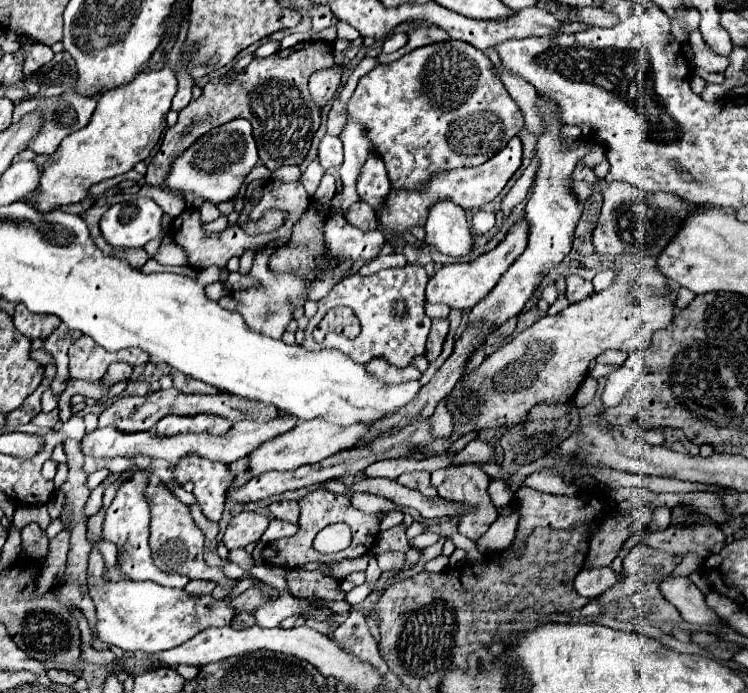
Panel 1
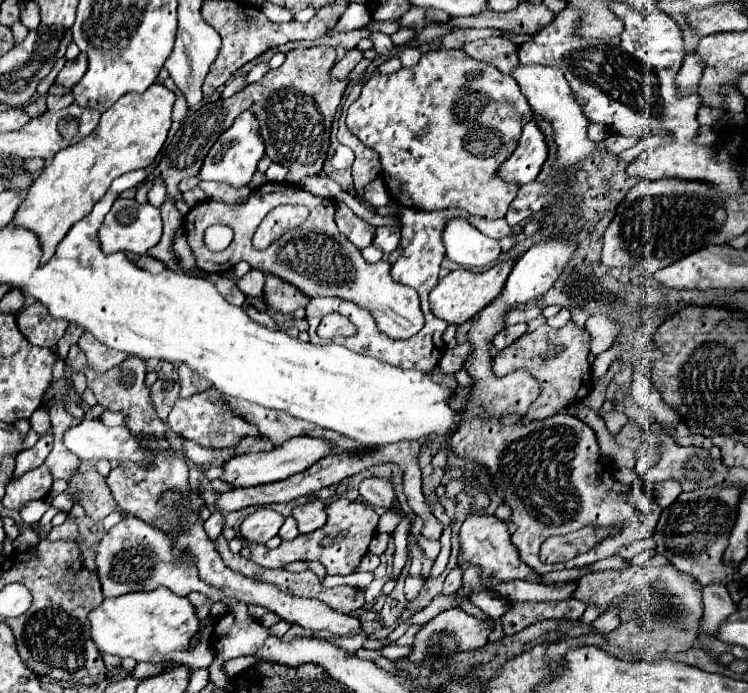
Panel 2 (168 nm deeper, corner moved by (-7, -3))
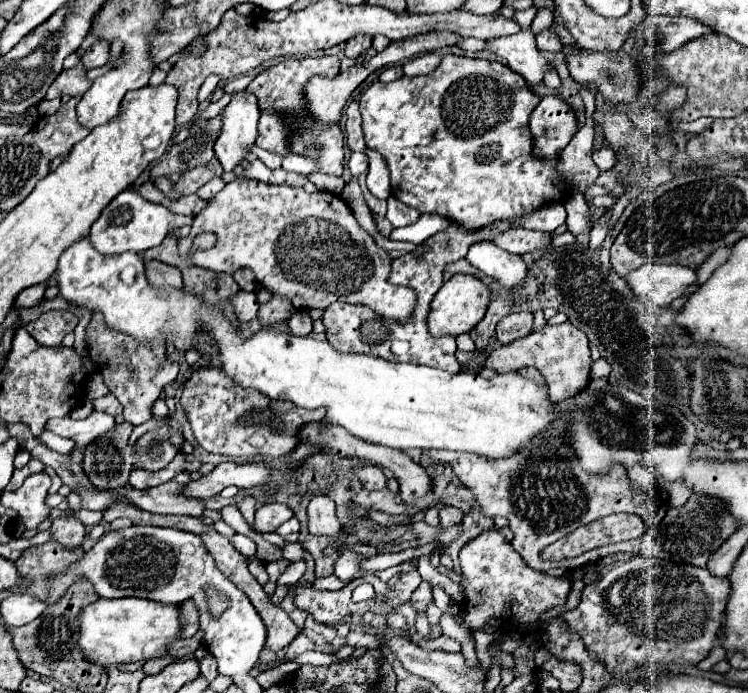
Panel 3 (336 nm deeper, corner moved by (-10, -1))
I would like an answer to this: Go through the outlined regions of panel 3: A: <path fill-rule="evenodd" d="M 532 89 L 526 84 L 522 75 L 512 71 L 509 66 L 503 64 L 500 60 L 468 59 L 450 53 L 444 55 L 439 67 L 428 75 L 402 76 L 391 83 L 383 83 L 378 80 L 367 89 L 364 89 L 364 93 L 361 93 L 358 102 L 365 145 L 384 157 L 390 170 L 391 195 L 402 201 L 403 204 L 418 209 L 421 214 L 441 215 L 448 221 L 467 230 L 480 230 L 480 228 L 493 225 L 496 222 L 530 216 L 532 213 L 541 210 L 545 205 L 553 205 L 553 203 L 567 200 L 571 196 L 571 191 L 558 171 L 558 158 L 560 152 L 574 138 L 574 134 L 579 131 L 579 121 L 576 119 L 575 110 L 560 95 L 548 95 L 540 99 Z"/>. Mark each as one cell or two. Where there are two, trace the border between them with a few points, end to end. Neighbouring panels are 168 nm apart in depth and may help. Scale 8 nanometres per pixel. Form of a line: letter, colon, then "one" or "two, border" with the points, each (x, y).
A: two, border (541, 99), (531, 111), (528, 121), (533, 148), (539, 156), (557, 158)

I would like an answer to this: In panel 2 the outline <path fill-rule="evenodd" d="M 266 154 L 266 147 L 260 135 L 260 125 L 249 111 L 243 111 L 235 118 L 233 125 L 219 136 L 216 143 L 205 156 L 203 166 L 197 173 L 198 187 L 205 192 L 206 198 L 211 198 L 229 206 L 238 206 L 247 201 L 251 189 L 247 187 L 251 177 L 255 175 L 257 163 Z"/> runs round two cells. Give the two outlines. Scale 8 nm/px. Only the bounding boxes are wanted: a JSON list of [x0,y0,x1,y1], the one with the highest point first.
[[196,111,266,189],[199,181,251,206]]

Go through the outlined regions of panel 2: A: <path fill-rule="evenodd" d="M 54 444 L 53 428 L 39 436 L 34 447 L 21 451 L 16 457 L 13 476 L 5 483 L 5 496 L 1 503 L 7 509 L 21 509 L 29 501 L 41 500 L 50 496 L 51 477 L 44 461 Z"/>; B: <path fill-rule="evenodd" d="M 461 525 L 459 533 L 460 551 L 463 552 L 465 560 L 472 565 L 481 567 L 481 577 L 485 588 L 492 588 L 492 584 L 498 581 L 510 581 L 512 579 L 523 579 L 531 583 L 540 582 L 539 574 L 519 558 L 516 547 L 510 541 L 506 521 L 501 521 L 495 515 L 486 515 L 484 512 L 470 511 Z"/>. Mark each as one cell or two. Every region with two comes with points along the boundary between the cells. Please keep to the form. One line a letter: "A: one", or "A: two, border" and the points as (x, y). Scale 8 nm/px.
A: two, border (44, 464), (34, 466), (19, 475), (15, 475)
B: one

